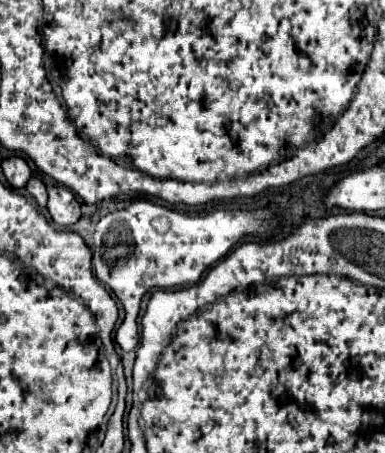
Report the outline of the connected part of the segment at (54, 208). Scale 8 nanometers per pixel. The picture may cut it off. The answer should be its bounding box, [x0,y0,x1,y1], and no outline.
[48,186,80,226]

